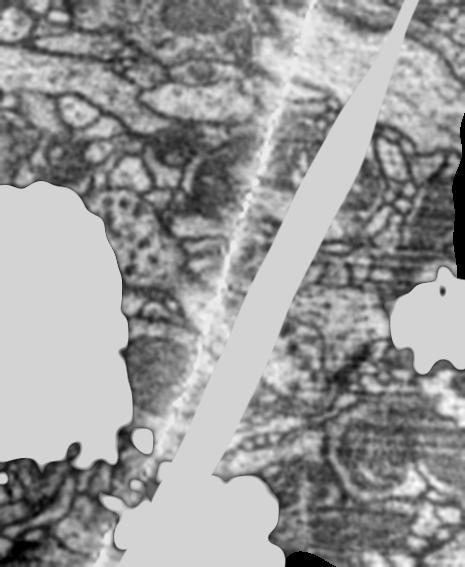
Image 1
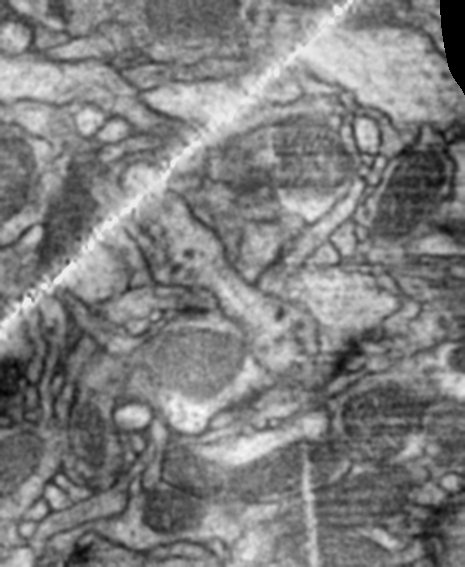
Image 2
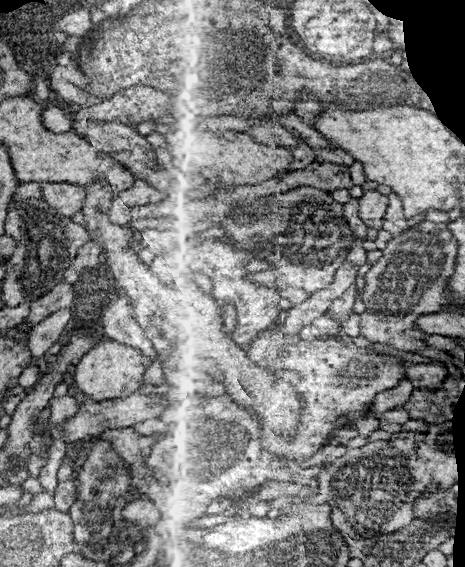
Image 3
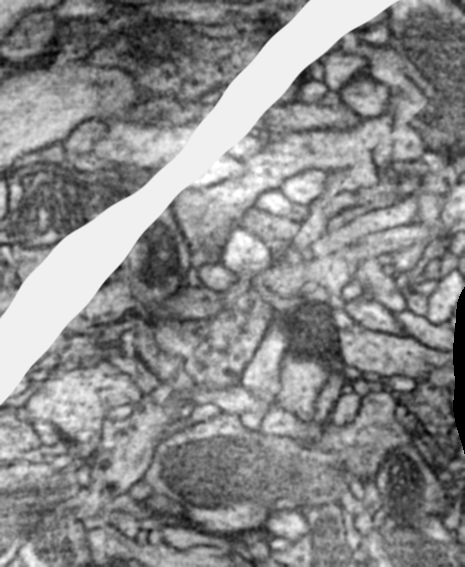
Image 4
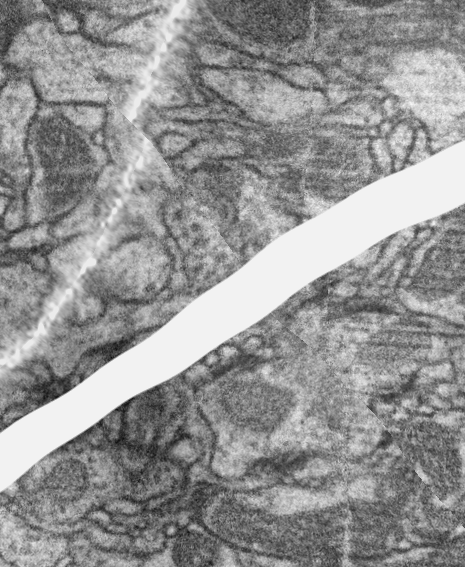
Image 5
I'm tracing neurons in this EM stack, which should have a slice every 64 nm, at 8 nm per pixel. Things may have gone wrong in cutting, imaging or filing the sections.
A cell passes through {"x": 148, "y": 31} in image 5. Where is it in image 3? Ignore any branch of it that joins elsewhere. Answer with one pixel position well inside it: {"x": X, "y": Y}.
{"x": 136, "y": 104}

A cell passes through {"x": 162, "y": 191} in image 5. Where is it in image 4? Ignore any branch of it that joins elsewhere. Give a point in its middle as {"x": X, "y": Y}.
{"x": 262, "y": 375}

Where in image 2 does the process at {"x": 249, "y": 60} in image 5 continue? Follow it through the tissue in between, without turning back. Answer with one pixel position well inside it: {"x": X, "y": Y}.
{"x": 146, "y": 76}

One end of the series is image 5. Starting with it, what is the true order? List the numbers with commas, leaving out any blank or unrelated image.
5, 3, 2, 1, 4

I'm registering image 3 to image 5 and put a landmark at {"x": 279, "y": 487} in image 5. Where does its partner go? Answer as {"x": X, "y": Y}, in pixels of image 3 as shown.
{"x": 237, "y": 523}

